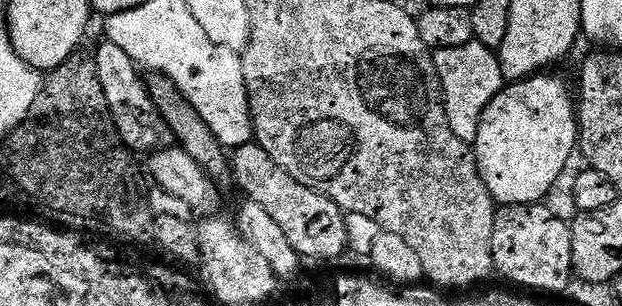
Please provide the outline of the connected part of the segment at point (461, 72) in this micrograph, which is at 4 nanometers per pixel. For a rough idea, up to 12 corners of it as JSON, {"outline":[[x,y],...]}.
{"outline":[[474,40],[436,51],[445,111],[476,143],[487,104],[507,82],[500,57]]}

